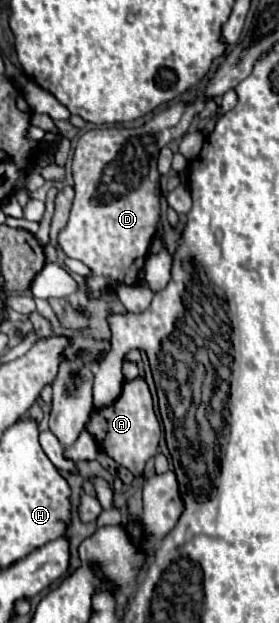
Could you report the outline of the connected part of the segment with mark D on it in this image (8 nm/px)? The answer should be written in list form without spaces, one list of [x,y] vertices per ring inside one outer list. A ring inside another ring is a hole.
[[[195,102],[193,106],[175,104],[155,114],[147,124],[139,128],[95,128],[87,130],[79,138],[73,156],[75,200],[69,222],[65,230],[61,230],[59,234],[59,248],[69,258],[77,258],[91,268],[93,278],[87,280],[91,296],[97,298],[99,290],[103,290],[109,282],[125,282],[125,284],[137,282],[137,272],[143,268],[147,260],[147,250],[159,224],[159,172],[157,172],[159,150],[167,146],[171,140],[183,136],[193,116],[197,116],[201,110],[203,102]]]

